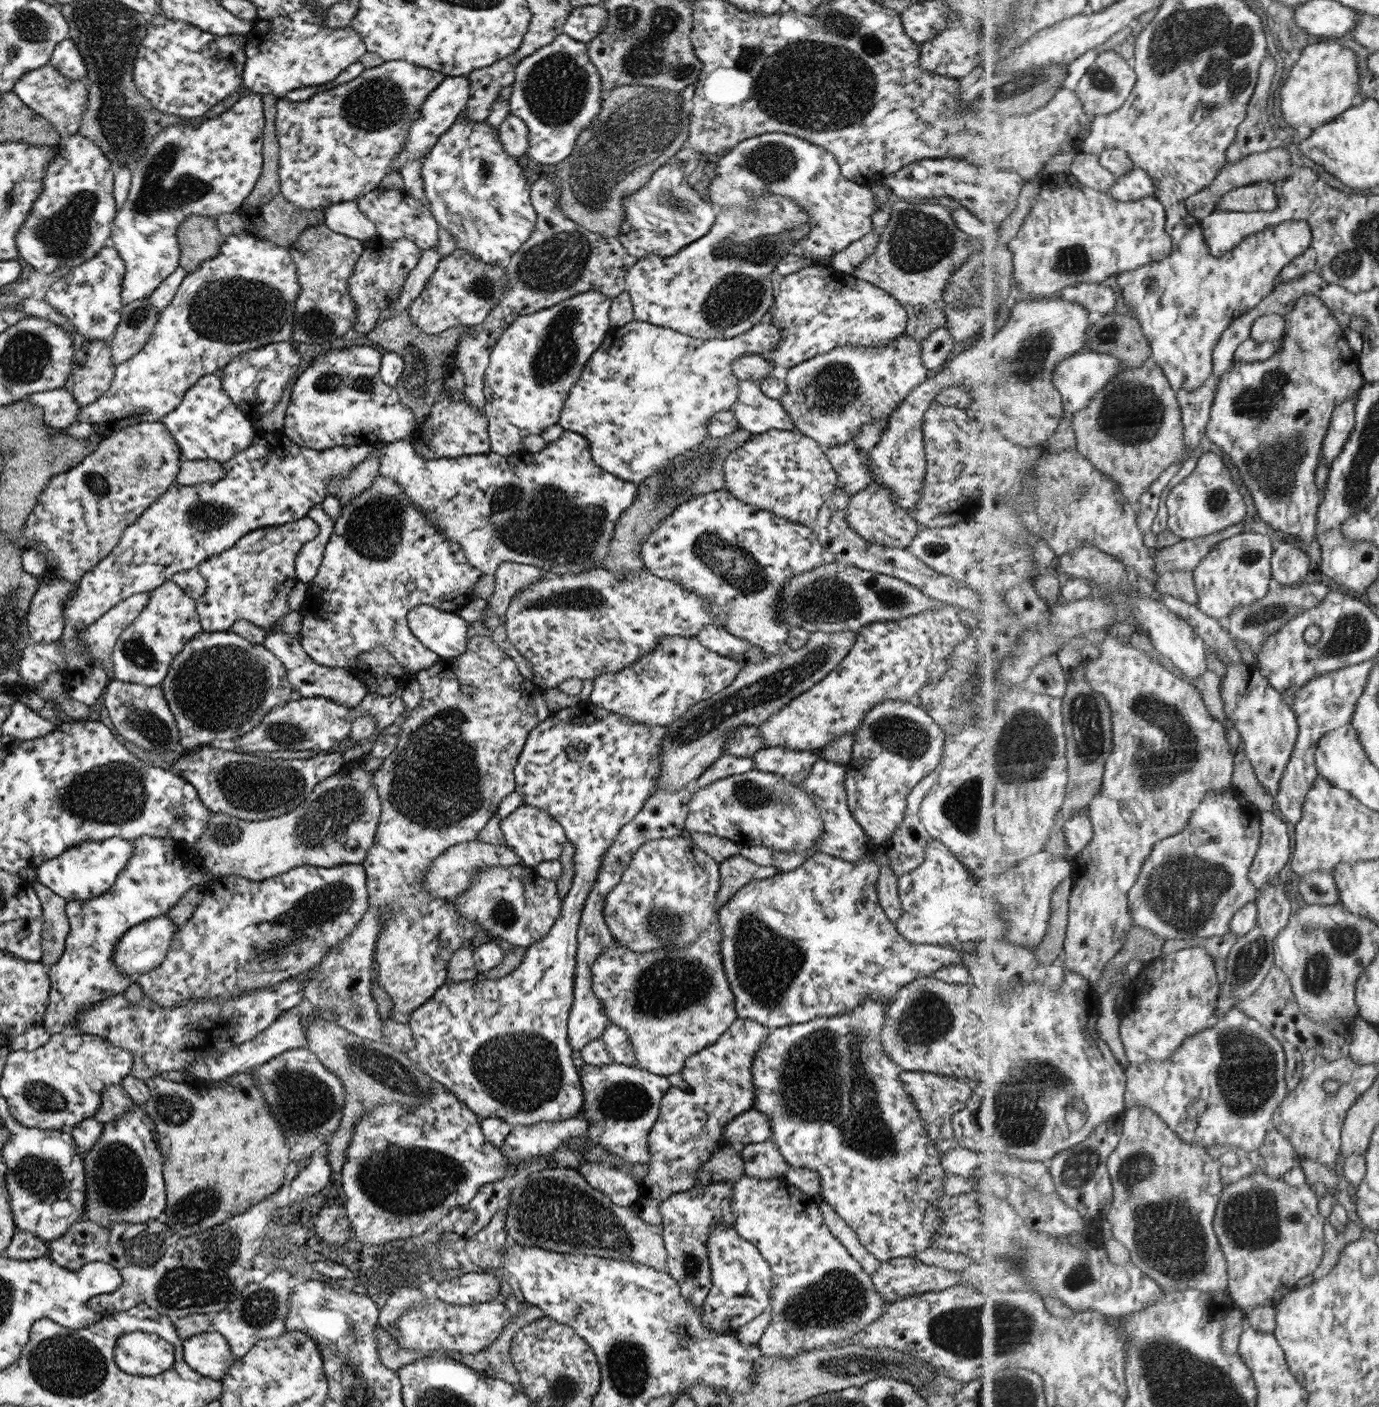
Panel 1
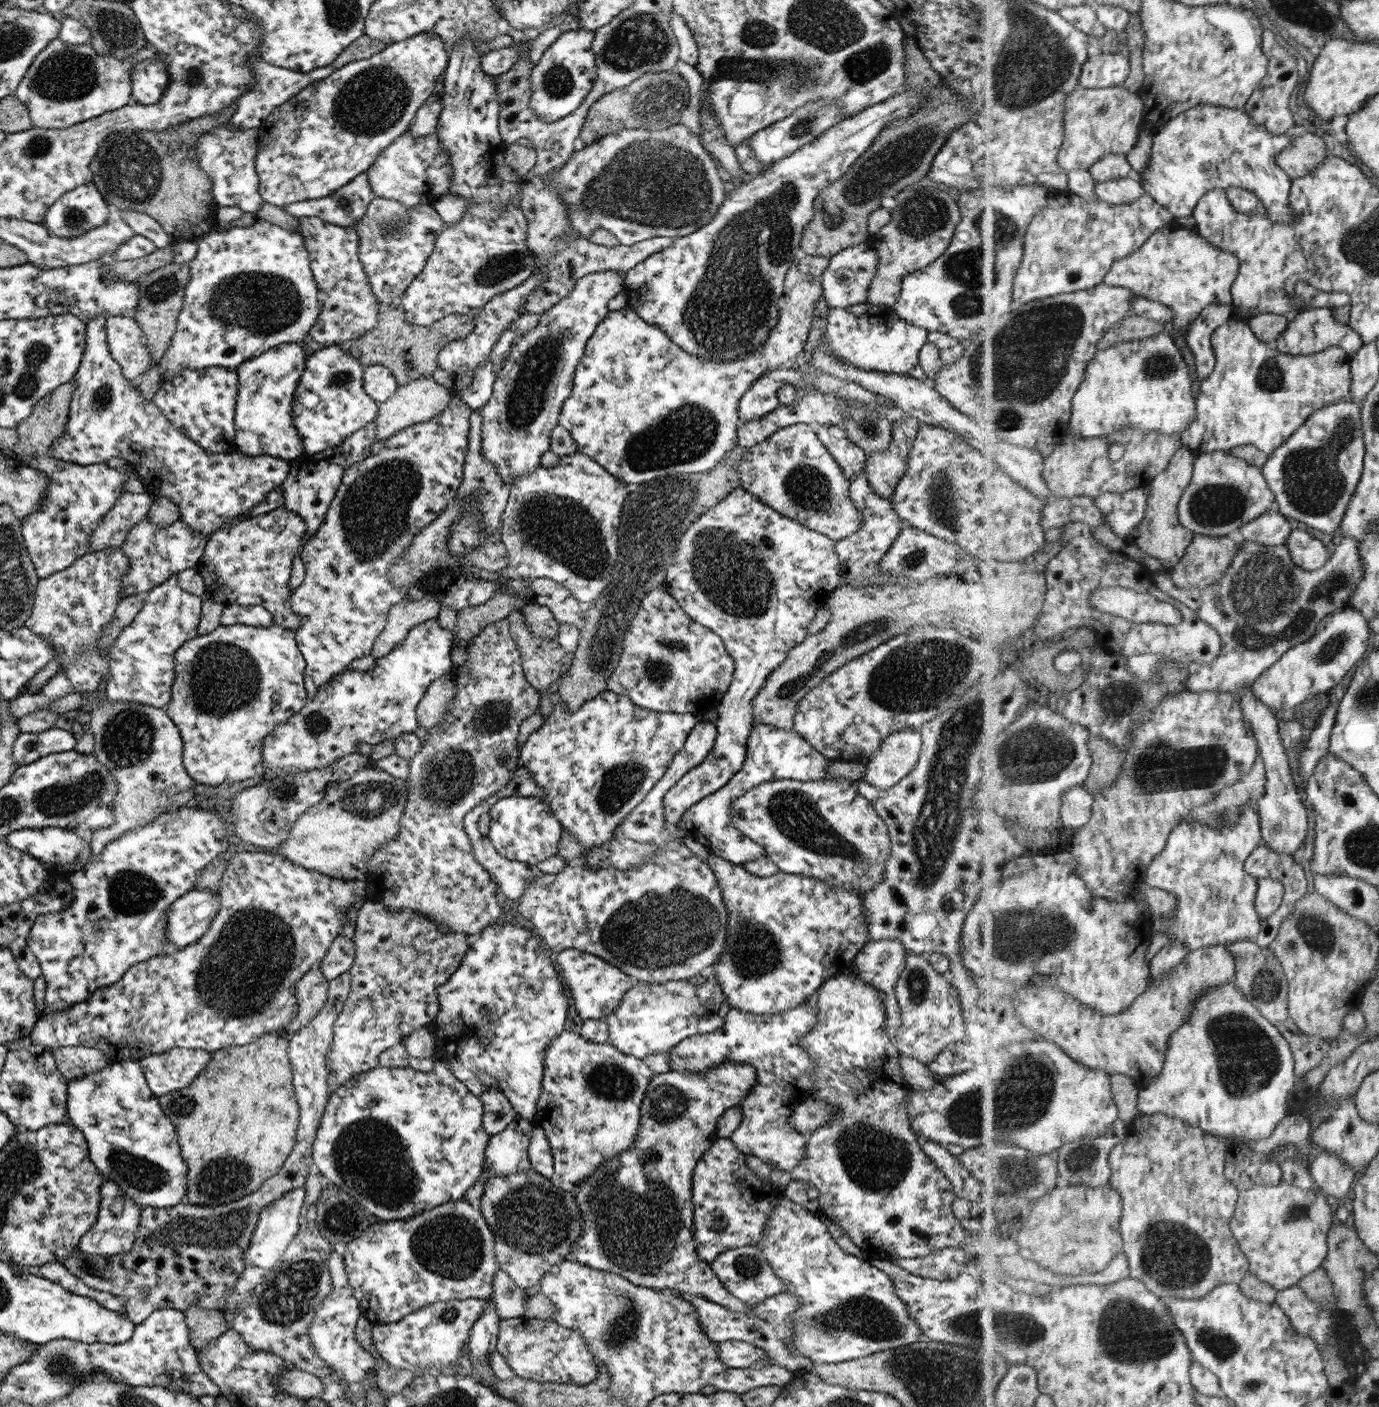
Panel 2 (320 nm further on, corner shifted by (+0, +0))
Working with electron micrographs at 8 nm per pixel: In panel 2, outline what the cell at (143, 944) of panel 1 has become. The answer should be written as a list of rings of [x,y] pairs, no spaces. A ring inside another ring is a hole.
[[[191,889],[171,903],[166,914],[170,949],[193,944],[217,914],[219,895],[209,889]]]

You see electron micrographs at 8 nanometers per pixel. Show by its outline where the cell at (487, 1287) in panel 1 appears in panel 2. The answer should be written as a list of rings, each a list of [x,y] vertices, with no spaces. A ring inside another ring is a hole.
[[[473,1298],[431,1303],[395,1322],[373,1324],[371,1340],[385,1365],[395,1370],[410,1370],[415,1377],[433,1372],[449,1373],[445,1370],[462,1364],[459,1353],[468,1342],[473,1323],[485,1309],[485,1301]]]

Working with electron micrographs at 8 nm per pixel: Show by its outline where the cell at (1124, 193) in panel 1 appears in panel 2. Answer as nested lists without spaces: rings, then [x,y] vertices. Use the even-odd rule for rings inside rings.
[[[1199,105],[1174,119],[1155,134],[1150,165],[1139,175],[1147,194],[1159,204],[1168,208],[1175,217],[1195,216],[1199,201],[1209,191],[1216,188],[1227,190],[1231,187],[1245,188],[1254,192],[1270,214],[1270,219],[1279,224],[1292,224],[1296,220],[1296,212],[1290,203],[1294,179],[1278,165],[1278,154],[1282,154],[1294,142],[1301,131],[1293,128],[1293,132],[1276,135],[1263,125],[1257,124],[1254,118],[1244,109],[1227,108],[1223,105]]]

